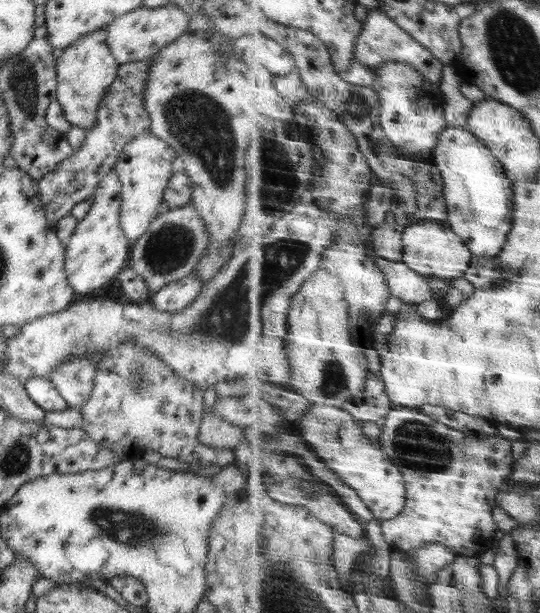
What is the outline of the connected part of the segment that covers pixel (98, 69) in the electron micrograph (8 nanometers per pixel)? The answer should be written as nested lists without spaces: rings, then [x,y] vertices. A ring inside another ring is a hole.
[[[108,26],[80,37],[58,54],[55,63],[56,101],[62,107],[66,120],[78,128],[92,128],[96,124],[98,106],[117,77],[120,66],[108,48]]]

